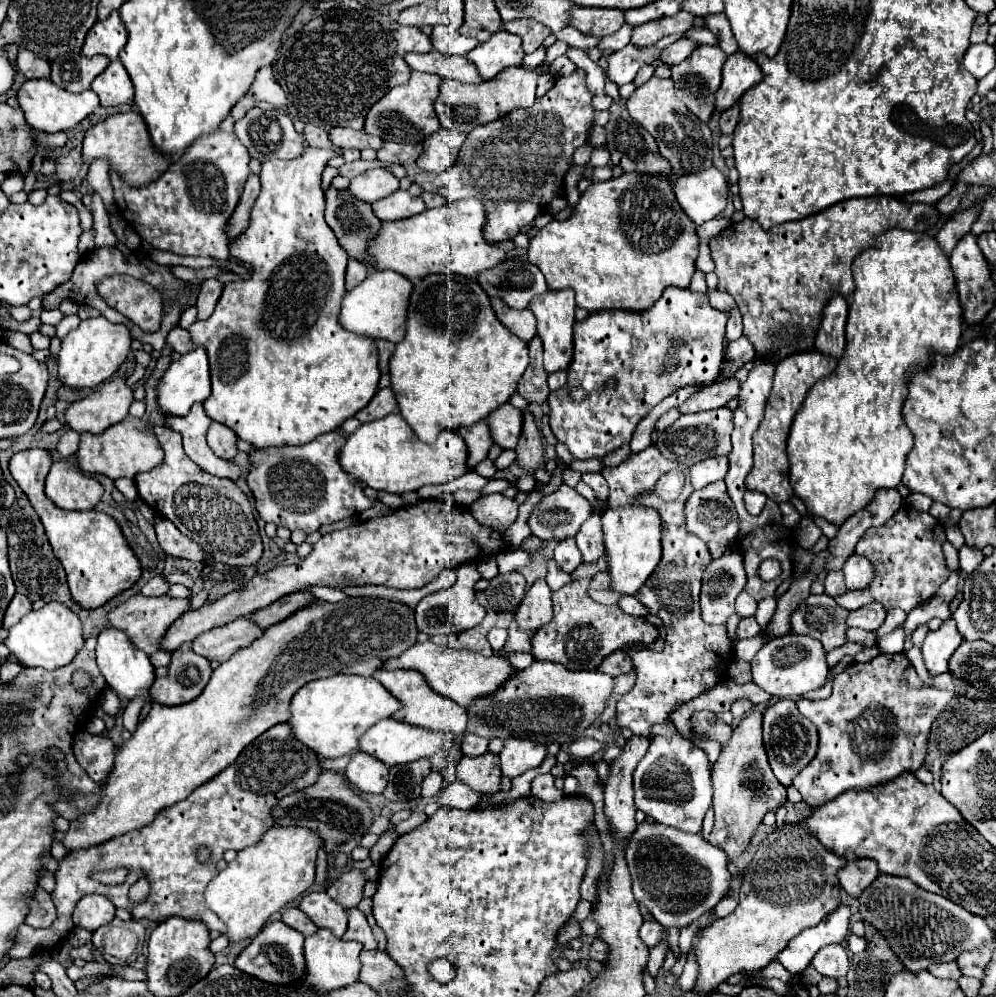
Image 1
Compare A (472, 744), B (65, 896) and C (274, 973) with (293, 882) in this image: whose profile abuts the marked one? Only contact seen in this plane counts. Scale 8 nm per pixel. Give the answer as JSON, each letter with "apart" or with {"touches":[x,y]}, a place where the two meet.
{"A":"apart","B":{"touches":[209,908]},"C":{"touches":[262,928]}}

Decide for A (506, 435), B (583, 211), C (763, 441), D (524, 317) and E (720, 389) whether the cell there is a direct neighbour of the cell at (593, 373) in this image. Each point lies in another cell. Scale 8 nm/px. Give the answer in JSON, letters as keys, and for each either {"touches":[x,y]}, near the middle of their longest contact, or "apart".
{"A":"apart","B":{"touches":[648,309]},"C":"apart","D":"apart","E":{"touches":[711,384]}}

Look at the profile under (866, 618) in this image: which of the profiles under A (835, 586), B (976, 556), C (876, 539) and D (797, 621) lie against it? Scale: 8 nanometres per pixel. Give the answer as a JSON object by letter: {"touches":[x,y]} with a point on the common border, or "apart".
{"A":"apart","B":"apart","C":{"touches":[870,603]},"D":{"touches":[846,619]}}

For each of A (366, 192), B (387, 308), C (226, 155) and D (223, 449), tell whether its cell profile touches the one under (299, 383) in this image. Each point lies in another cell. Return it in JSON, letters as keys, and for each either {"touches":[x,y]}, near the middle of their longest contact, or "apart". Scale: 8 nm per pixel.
{"A":"apart","B":{"touches":[348,329]},"C":{"touches":[229,249]},"D":{"touches":[226,426]}}

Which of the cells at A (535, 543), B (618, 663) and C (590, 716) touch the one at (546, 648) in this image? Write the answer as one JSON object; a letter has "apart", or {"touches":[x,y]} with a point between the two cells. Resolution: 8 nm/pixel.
{"A":"apart","B":{"touches":[608,655]},"C":{"touches":[563,665]}}

